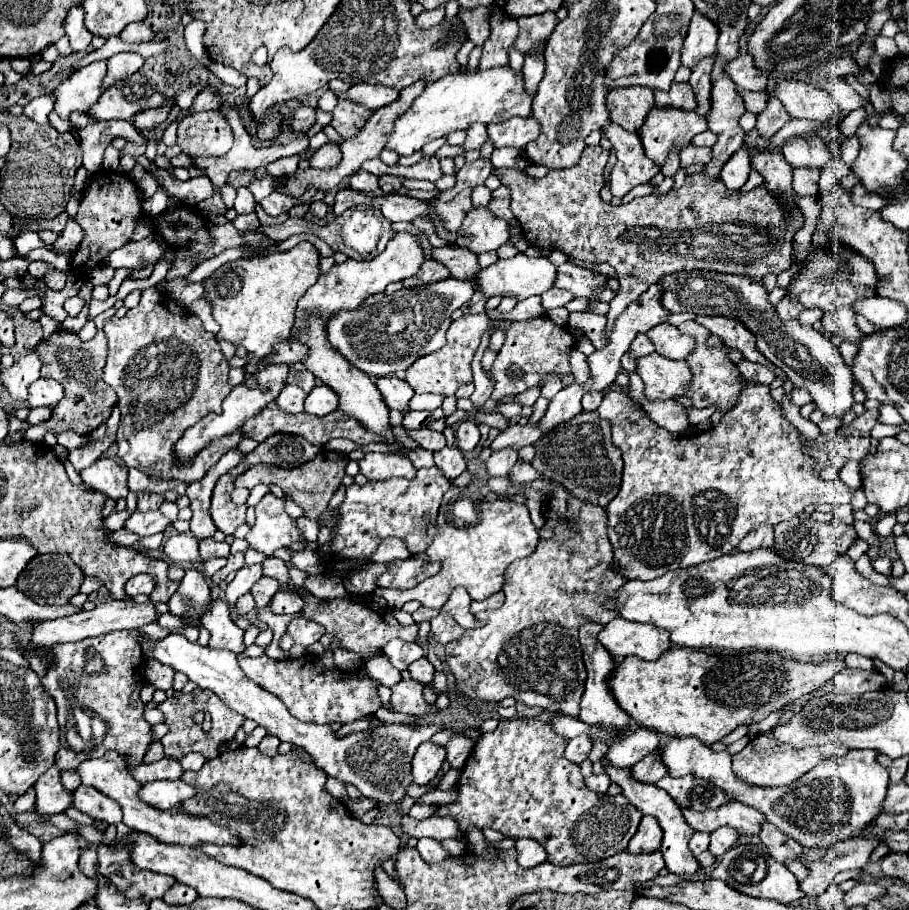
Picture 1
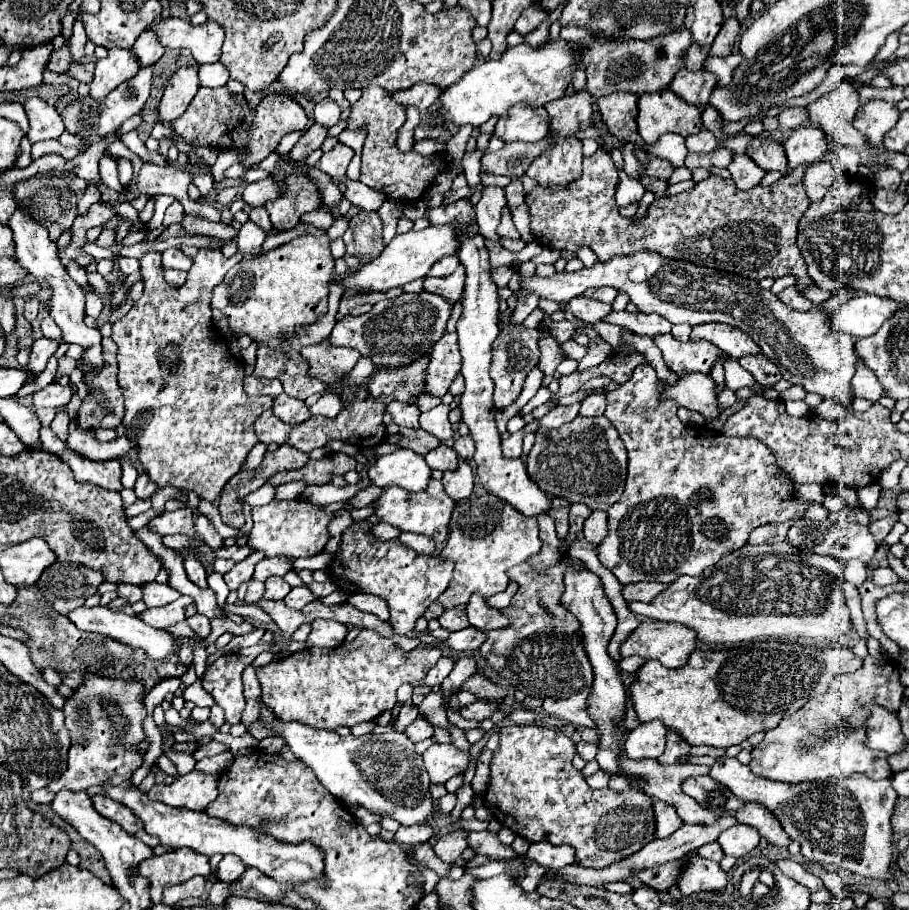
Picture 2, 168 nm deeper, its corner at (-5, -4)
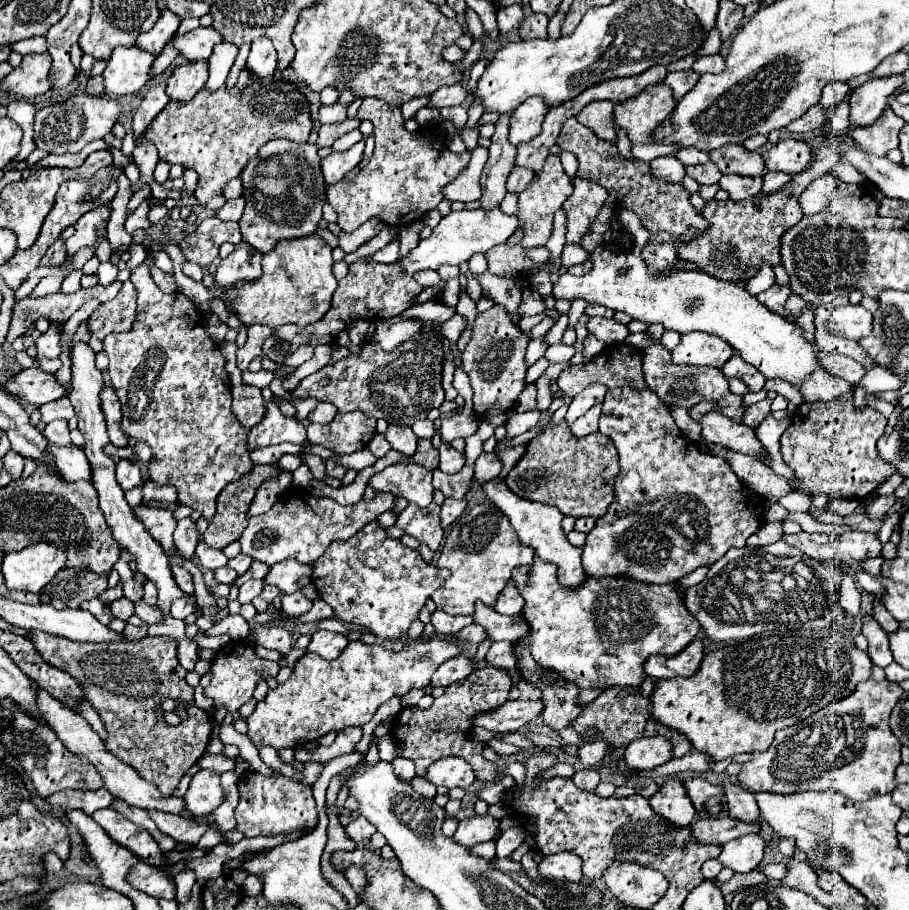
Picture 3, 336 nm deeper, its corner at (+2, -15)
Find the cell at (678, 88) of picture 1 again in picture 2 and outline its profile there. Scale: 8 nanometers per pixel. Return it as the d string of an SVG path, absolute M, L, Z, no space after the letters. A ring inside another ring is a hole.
M681 68L675 74L675 80L669 84L669 90L675 92L685 102L697 104L699 100L703 100L703 96L707 96L707 92L711 92L711 88L715 84L717 84L715 74L711 76L711 72L707 72L707 70L691 72L687 68Z

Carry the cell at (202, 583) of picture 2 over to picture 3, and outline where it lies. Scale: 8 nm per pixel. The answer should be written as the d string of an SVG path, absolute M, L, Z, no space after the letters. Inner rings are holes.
M174 565L174 567L172 567L172 575L174 575L174 581L178 583L178 587L180 587L186 595L192 595L192 593L194 593L194 581L192 581L192 575L190 575L186 569Z

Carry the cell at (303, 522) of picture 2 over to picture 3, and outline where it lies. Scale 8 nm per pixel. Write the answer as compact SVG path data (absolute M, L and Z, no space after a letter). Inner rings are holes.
M304 489L288 491L268 513L248 519L248 527L240 535L242 553L266 565L274 565L290 557L296 559L298 563L308 565L314 563L332 541L352 537L360 527L374 521L380 513L388 511L392 505L394 505L394 495L388 493L378 493L372 501L360 501L356 505L344 507L326 497L316 499Z

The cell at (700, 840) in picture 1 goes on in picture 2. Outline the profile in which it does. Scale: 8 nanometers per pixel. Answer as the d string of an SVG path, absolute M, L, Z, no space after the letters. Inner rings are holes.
M711 842L711 844L705 844L703 848L699 848L697 850L703 858L709 858L709 860L713 860L713 862L719 862L725 854L723 854L723 850L721 850L721 846L719 846L719 842Z

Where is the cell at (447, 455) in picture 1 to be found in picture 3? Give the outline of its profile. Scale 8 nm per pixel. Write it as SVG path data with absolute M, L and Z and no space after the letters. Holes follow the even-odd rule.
M466 497L464 499L444 499L442 503L442 513L440 513L440 519L442 519L442 527L448 527L452 521L456 521L456 517L462 515L462 511L466 509Z

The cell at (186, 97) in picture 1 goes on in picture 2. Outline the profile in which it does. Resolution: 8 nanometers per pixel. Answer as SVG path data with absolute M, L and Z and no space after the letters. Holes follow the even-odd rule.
M221 62L205 64L205 66L199 66L199 80L201 80L201 86L213 86L213 88L225 86L229 80L229 70Z

